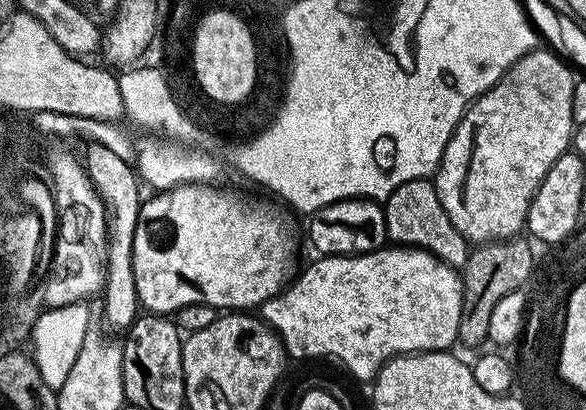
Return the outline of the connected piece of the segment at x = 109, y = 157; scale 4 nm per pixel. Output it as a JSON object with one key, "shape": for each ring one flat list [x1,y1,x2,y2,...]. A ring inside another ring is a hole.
{"shape":[[93,142,83,155,85,173,93,189,101,196,108,216,107,243,105,246,105,317,104,323,115,330,128,329,139,315,137,303,137,287,135,286,135,270,133,269,133,243,135,242,135,226,139,218,139,210,143,203,143,195,137,189,139,177,134,165,129,164,117,152,112,152,105,142]]}

